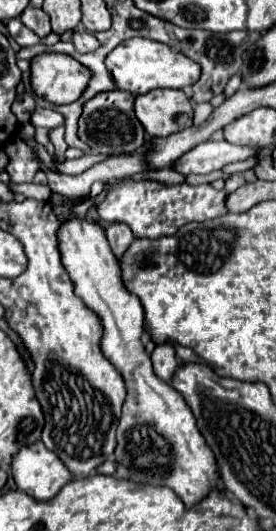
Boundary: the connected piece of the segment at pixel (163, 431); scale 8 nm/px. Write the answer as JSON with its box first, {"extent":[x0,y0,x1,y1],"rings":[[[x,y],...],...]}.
{"extent":[57,213,223,509],"rings":[[[69,213],[61,219],[57,239],[61,261],[75,285],[75,293],[101,317],[103,355],[121,371],[127,385],[127,399],[123,403],[123,415],[117,427],[117,447],[113,453],[117,463],[115,477],[153,487],[169,487],[187,509],[197,505],[211,491],[223,491],[215,455],[199,433],[191,407],[181,393],[153,373],[151,359],[141,343],[143,307],[135,295],[123,291],[123,283],[119,283],[119,265],[113,251],[107,247],[103,227]]]}

